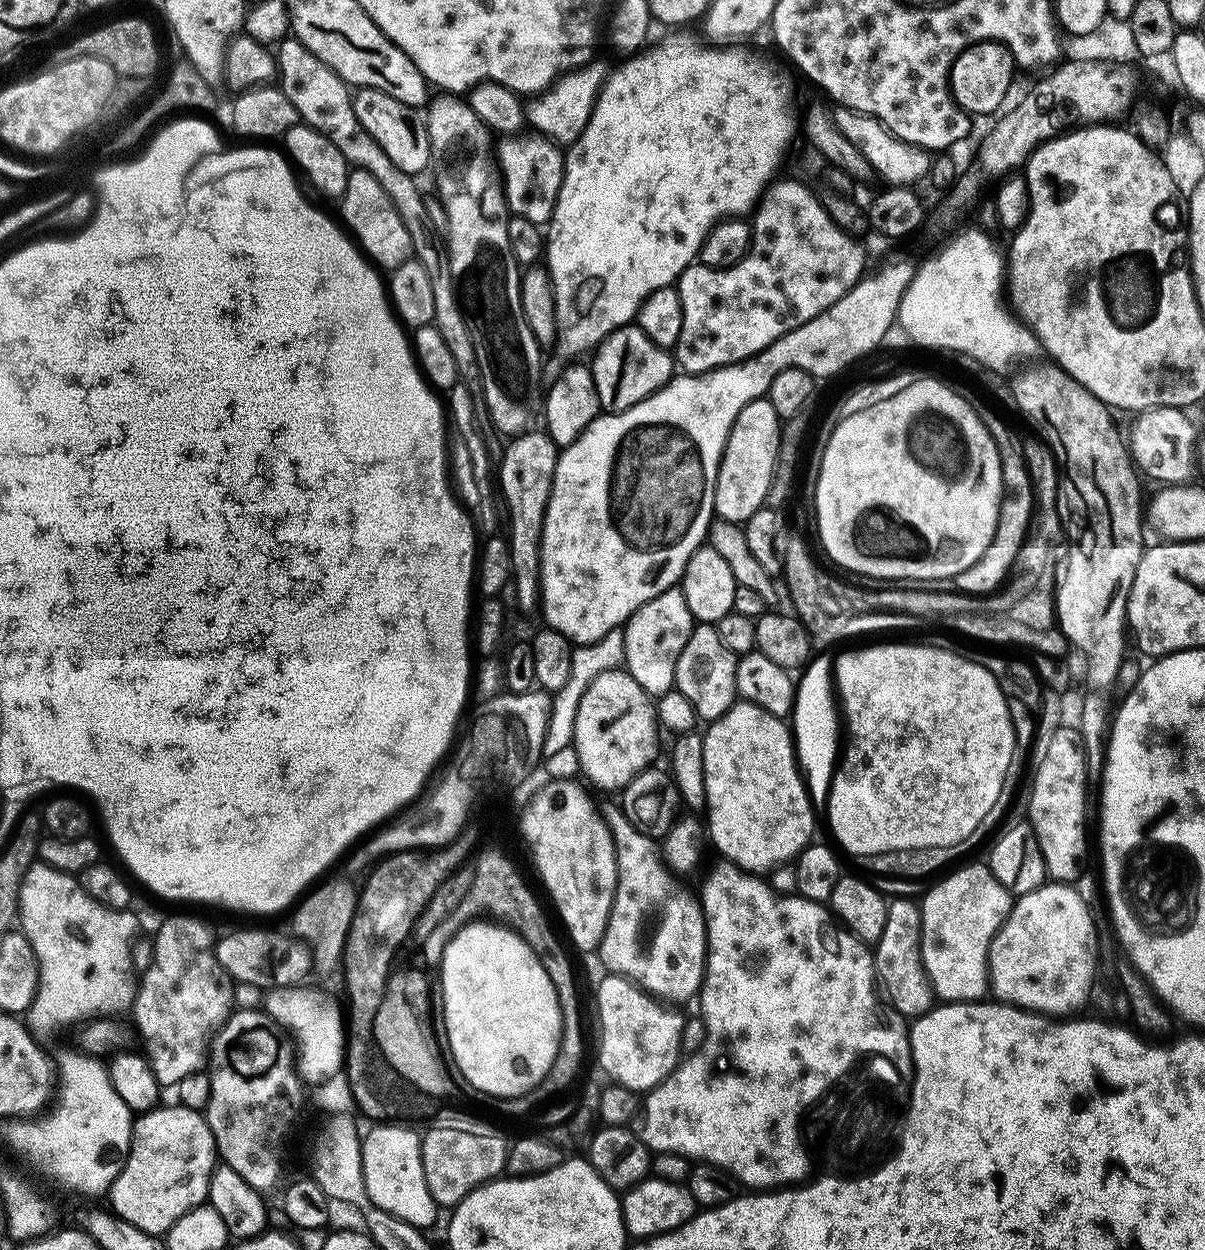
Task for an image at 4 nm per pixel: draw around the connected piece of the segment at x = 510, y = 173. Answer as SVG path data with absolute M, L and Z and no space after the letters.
M543 134L522 135L509 135L498 144L498 163L502 171L504 195L508 197L508 207L515 215L530 218L530 222L544 226L551 221L560 193L565 153L561 145Z

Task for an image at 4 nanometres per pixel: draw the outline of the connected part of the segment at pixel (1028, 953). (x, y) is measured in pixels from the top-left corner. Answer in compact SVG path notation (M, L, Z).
M1045 882L1013 903L988 948L988 983L997 1001L1049 1018L1068 1018L1088 1000L1096 980L1096 924L1088 904L1068 882Z

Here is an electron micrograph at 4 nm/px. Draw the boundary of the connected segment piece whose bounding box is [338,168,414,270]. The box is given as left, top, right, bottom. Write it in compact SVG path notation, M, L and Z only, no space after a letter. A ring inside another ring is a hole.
M352 168L348 173L346 190L343 196L339 197L340 212L344 215L342 224L345 229L354 237L355 243L362 249L363 255L377 269L395 270L406 261L413 259L414 253L410 234L406 226L402 226L402 218L398 218L398 210L394 210L394 202L386 198L386 190L378 186L377 180L366 170Z

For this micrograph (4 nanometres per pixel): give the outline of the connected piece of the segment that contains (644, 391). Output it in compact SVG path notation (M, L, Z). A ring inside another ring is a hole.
M639 326L616 328L598 345L594 355L590 367L600 407L605 413L625 412L630 406L653 396L674 375L673 357L659 348Z

